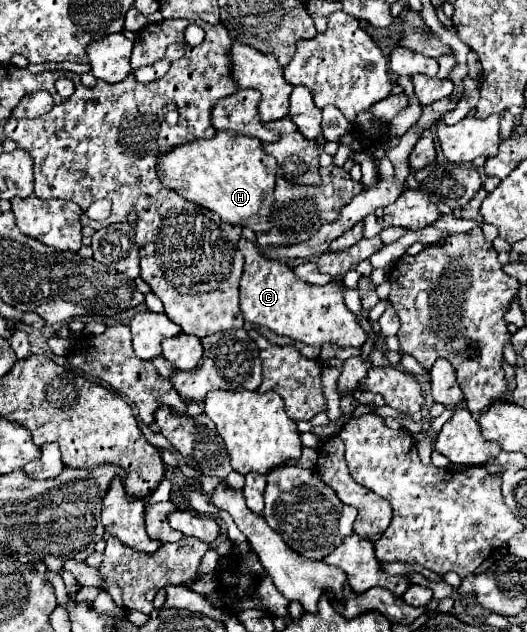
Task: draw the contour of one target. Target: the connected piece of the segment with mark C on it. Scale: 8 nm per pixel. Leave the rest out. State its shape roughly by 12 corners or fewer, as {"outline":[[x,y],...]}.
{"outline":[[246,238],[240,308],[248,322],[310,346],[368,336],[332,280],[296,280]]}

